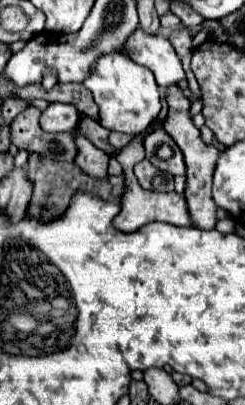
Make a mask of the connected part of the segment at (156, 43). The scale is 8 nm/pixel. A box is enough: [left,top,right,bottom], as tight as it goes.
[124,28,186,88]

